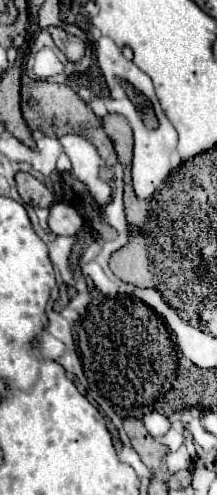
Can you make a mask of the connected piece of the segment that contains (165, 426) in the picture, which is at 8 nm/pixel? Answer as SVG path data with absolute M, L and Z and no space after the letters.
M153 411L153 413L145 415L145 427L149 429L149 433L151 433L153 437L161 437L161 435L165 435L165 433L169 431L171 425L169 425L169 419L167 419L165 415Z

